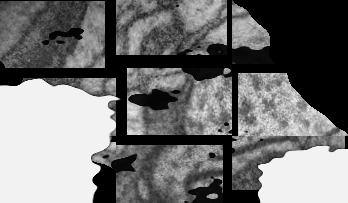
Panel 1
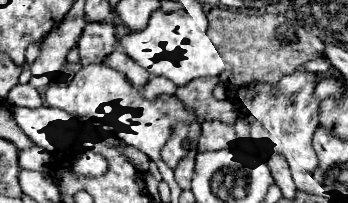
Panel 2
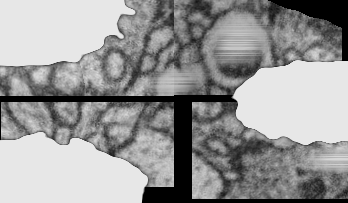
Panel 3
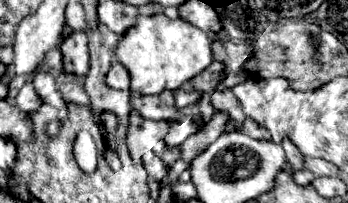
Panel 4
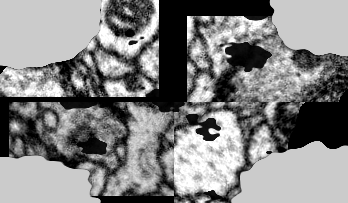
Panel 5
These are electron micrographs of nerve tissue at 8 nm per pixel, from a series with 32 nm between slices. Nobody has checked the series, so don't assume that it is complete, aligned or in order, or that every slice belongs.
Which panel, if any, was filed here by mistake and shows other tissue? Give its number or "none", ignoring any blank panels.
1

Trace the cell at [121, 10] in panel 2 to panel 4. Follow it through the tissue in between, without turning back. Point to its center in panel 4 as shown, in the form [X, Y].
[118, 17]

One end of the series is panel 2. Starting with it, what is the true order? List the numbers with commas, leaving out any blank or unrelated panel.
2, 5, 3, 4

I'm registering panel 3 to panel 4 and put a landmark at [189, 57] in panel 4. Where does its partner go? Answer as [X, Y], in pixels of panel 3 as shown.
[205, 181]

